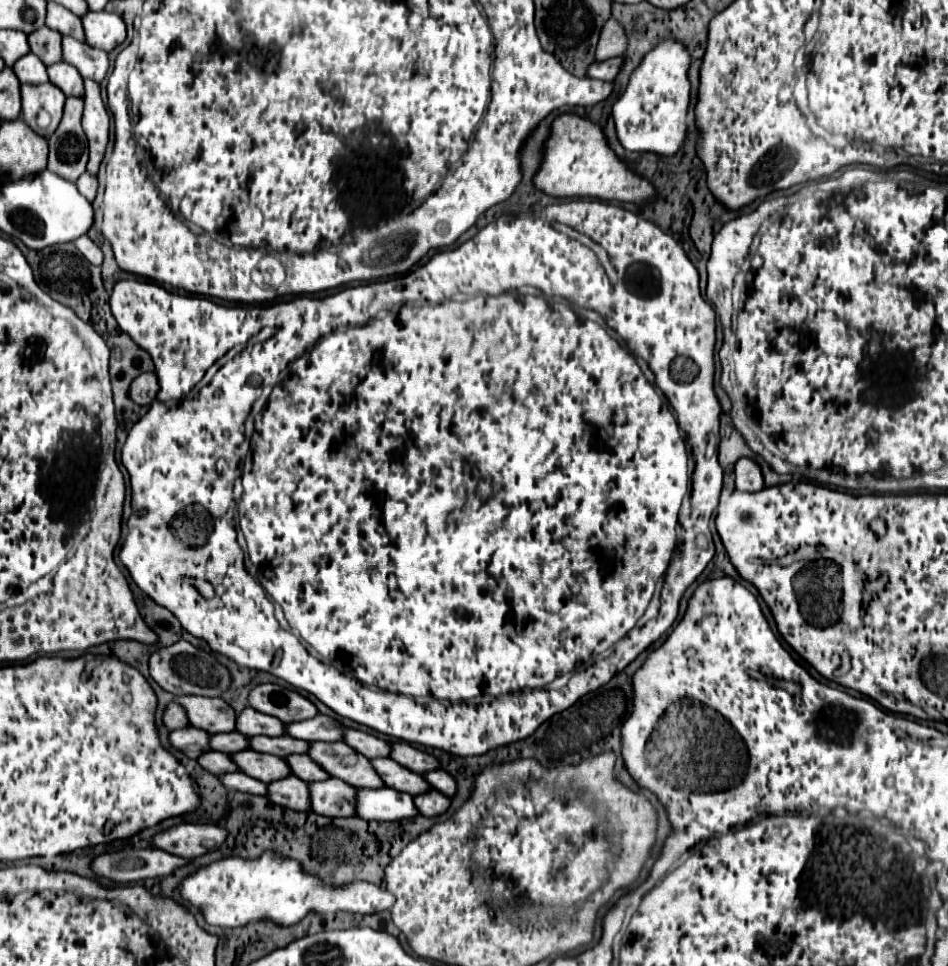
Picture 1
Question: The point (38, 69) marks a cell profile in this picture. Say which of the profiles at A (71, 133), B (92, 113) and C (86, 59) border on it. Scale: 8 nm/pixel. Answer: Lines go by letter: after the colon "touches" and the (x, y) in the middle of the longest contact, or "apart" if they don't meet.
A: apart
B: apart
C: apart

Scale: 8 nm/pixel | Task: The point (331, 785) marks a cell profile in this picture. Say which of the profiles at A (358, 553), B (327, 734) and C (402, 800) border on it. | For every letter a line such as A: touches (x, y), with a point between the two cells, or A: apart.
A: apart
B: apart
C: touches (355, 802)

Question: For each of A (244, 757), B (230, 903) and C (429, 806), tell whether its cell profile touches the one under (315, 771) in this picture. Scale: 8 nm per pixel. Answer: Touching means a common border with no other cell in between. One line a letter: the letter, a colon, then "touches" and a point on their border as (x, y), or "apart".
A: touches (288, 765)
B: apart
C: apart

